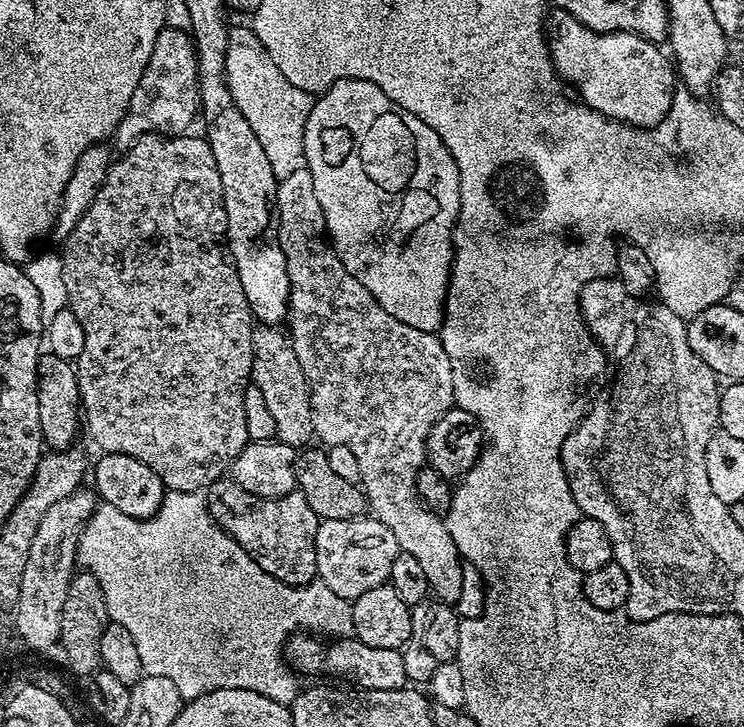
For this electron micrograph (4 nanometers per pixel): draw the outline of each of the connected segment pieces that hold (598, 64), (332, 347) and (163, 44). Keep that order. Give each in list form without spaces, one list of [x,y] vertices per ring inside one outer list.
[[[559,10],[551,14],[553,16],[546,20],[546,45],[552,66],[565,85],[576,87],[575,95],[592,111],[600,112],[610,120],[619,120],[621,124],[630,124],[633,128],[652,128],[667,114],[672,105],[674,68],[666,56],[664,61],[655,43],[632,32],[594,32]]]
[[[307,168],[297,170],[277,183],[276,214],[280,221],[280,245],[290,278],[290,335],[312,388],[317,437],[321,441],[324,439],[325,445],[350,446],[350,450],[358,454],[358,466],[362,466],[360,484],[375,519],[394,530],[401,552],[409,552],[418,558],[426,569],[431,595],[455,605],[464,589],[465,565],[447,523],[425,505],[416,489],[418,474],[426,467],[432,425],[456,404],[458,377],[452,369],[455,368],[454,361],[450,354],[446,354],[436,332],[414,330],[414,326],[398,322],[394,314],[386,314],[374,294],[370,294],[370,290],[342,266],[342,258],[338,258],[328,238],[324,211],[314,191],[314,178]]]
[[[164,27],[154,38],[154,50],[150,62],[136,89],[134,98],[130,100],[128,112],[114,133],[114,141],[120,150],[127,150],[134,146],[144,136],[182,136],[189,131],[192,123],[197,123],[200,110],[200,79],[198,78],[198,58],[196,46],[192,43],[191,35],[182,29]]]

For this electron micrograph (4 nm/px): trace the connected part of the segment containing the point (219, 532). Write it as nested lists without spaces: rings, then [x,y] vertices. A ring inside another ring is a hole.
[[[169,491],[164,497],[164,505],[147,518],[127,516],[121,512],[113,511],[111,513],[112,520],[107,521],[99,514],[98,512],[93,513],[91,519],[86,524],[79,549],[79,563],[87,571],[99,577],[104,597],[108,603],[109,617],[115,623],[126,626],[134,640],[138,642],[138,652],[142,654],[142,664],[145,673],[158,678],[170,678],[170,682],[174,682],[174,686],[178,686],[178,694],[185,702],[198,698],[207,692],[222,690],[223,688],[254,690],[258,694],[266,694],[266,698],[274,698],[281,702],[287,701],[294,692],[294,687],[292,688],[292,676],[294,677],[294,674],[286,663],[285,656],[288,637],[300,629],[316,630],[312,628],[329,628],[332,632],[338,631],[339,628],[351,629],[352,605],[349,601],[338,598],[338,594],[334,594],[334,590],[330,590],[330,586],[326,586],[323,582],[297,585],[287,584],[270,574],[266,574],[266,570],[262,570],[262,566],[258,566],[255,558],[229,532],[224,531],[212,519],[208,501],[200,492]]]

